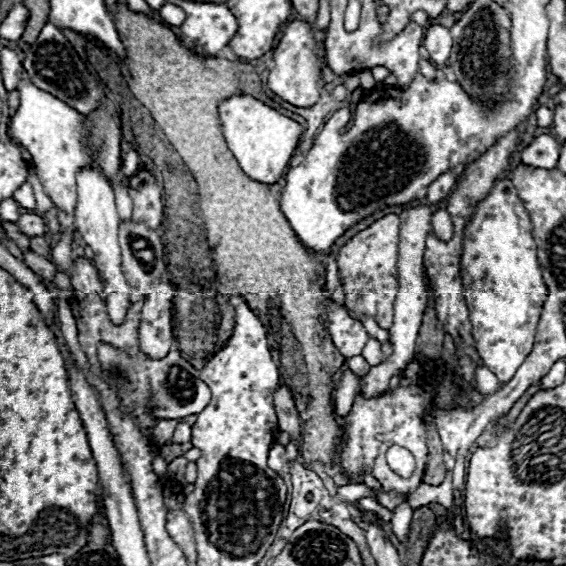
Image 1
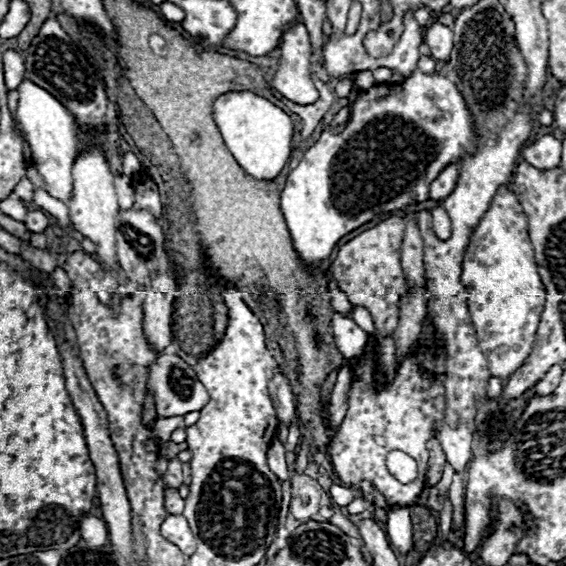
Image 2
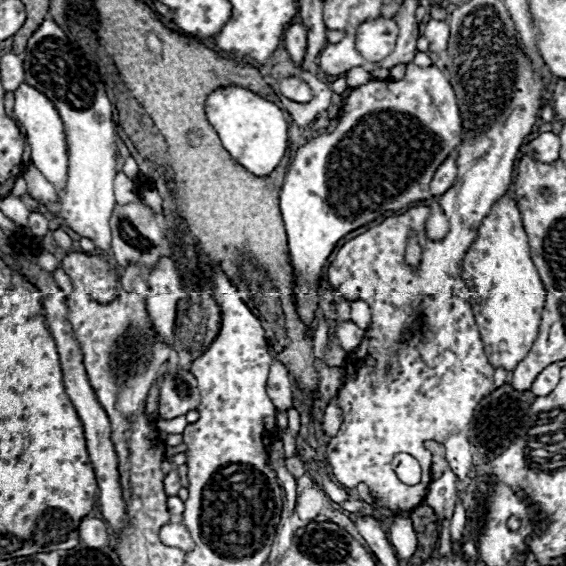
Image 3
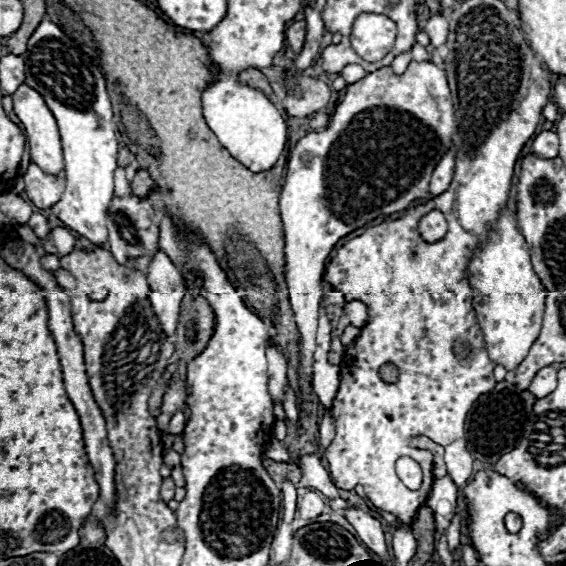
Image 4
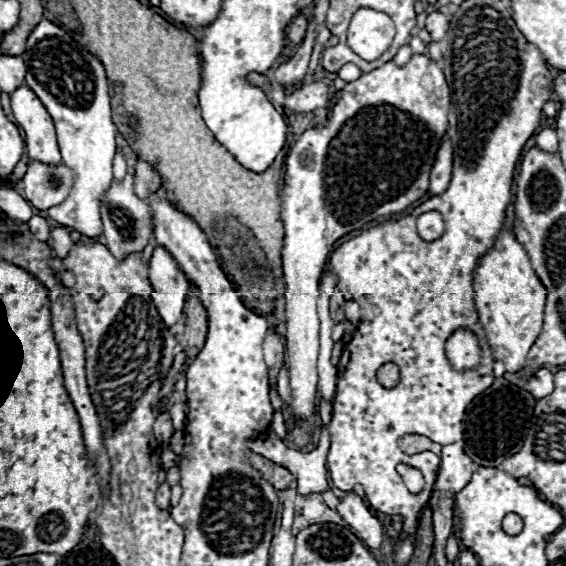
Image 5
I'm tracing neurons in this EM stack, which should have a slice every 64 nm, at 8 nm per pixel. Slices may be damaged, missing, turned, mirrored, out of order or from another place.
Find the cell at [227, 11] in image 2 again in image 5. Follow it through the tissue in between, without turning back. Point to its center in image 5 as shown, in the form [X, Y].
[196, 1]

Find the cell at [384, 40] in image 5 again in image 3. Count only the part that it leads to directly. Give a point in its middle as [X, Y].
[375, 40]

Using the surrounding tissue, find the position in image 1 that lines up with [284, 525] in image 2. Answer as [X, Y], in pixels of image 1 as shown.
[286, 525]

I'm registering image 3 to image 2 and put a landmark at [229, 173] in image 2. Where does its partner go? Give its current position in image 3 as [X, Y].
[228, 173]

